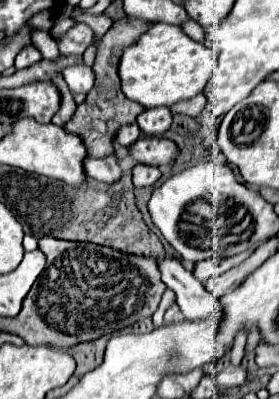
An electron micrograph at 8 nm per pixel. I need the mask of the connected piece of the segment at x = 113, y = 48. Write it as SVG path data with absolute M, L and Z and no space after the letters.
M127 16L123 20L113 22L113 26L107 30L107 34L101 38L99 46L97 46L97 58L95 58L95 76L97 82L91 88L91 92L87 94L85 102L77 106L77 112L73 114L73 118L65 124L65 130L71 134L79 134L87 146L87 152L91 158L105 158L115 154L113 150L113 140L115 134L121 126L133 124L135 118L139 116L139 112L143 112L145 108L139 102L131 102L123 92L121 92L121 78L119 78L119 62L121 62L121 54L125 48L133 46L141 34L145 34L149 28L153 26L153 22L143 20L143 18L133 18Z

